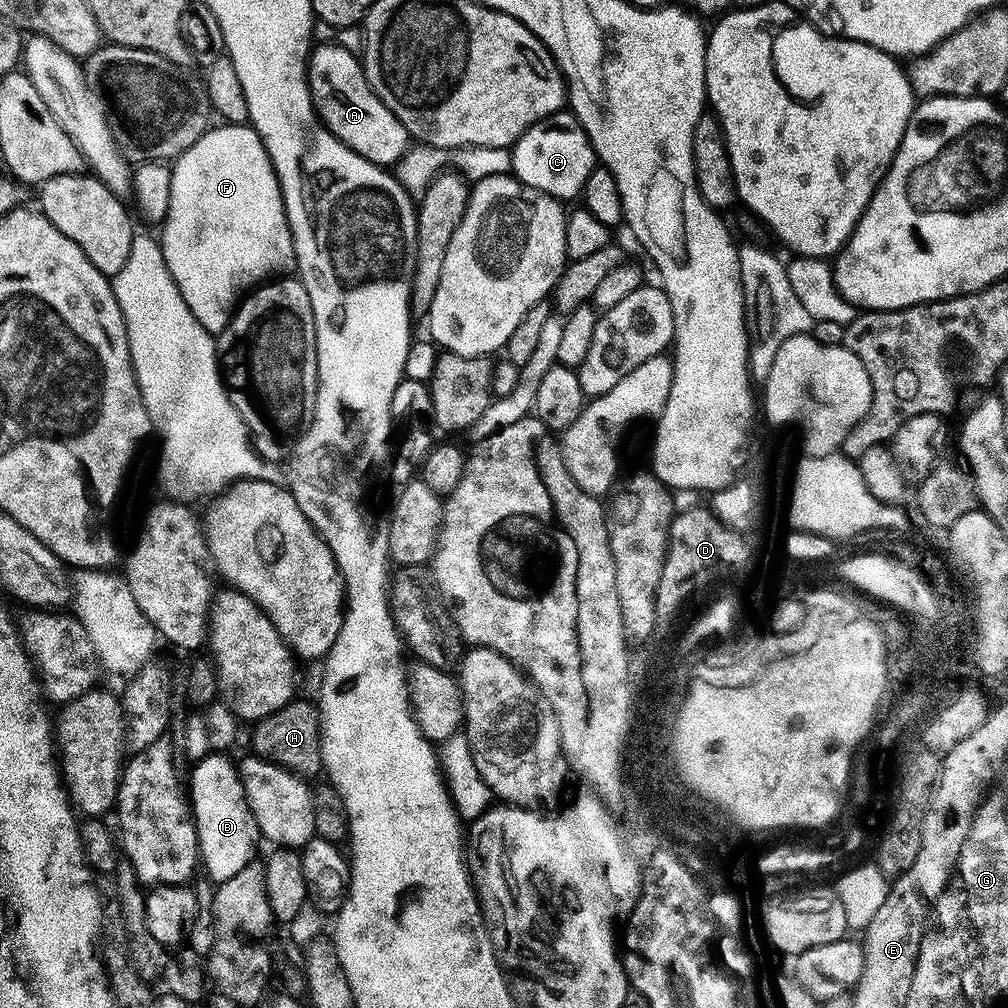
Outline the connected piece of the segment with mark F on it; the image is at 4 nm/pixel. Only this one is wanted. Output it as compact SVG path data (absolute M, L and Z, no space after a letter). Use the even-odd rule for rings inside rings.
M224 124L219 127L214 129L213 132L206 133L177 164L174 164L172 168L172 189L170 190L170 210L168 211L168 219L162 225L162 231L164 231L164 236L162 235L164 265L168 267L169 274L174 278L186 306L190 306L190 314L194 314L194 318L198 318L198 322L214 338L218 338L224 333L226 326L232 321L233 312L236 311L245 293L271 281L273 278L279 277L281 274L291 273L288 271L293 271L296 268L294 238L290 230L290 222L286 218L286 206L282 198L282 190L272 160L268 156L267 150L264 149L264 143L260 140L256 129L251 126Z

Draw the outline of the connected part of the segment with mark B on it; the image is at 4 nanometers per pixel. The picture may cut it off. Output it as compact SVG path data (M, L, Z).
M211 754L192 768L192 792L190 788L191 809L194 811L199 840L202 868L216 879L217 885L225 884L234 874L246 870L256 859L256 843L261 843L262 837L259 827L256 825L253 807L248 803L246 790L240 779L240 769L235 763L228 761L224 754Z

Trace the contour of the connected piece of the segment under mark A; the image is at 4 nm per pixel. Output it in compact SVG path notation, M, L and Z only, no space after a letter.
M339 42L317 43L308 58L308 85L312 105L320 123L334 134L350 150L354 150L371 164L381 167L399 165L410 150L410 137L406 126L394 118L394 114L374 94L364 74L361 57L351 48Z

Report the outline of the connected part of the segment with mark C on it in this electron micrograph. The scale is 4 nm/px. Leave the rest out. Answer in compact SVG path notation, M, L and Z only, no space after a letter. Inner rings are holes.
M565 110L535 124L520 137L512 150L513 175L525 188L545 193L561 202L576 201L598 166L596 151L585 130L571 111Z

